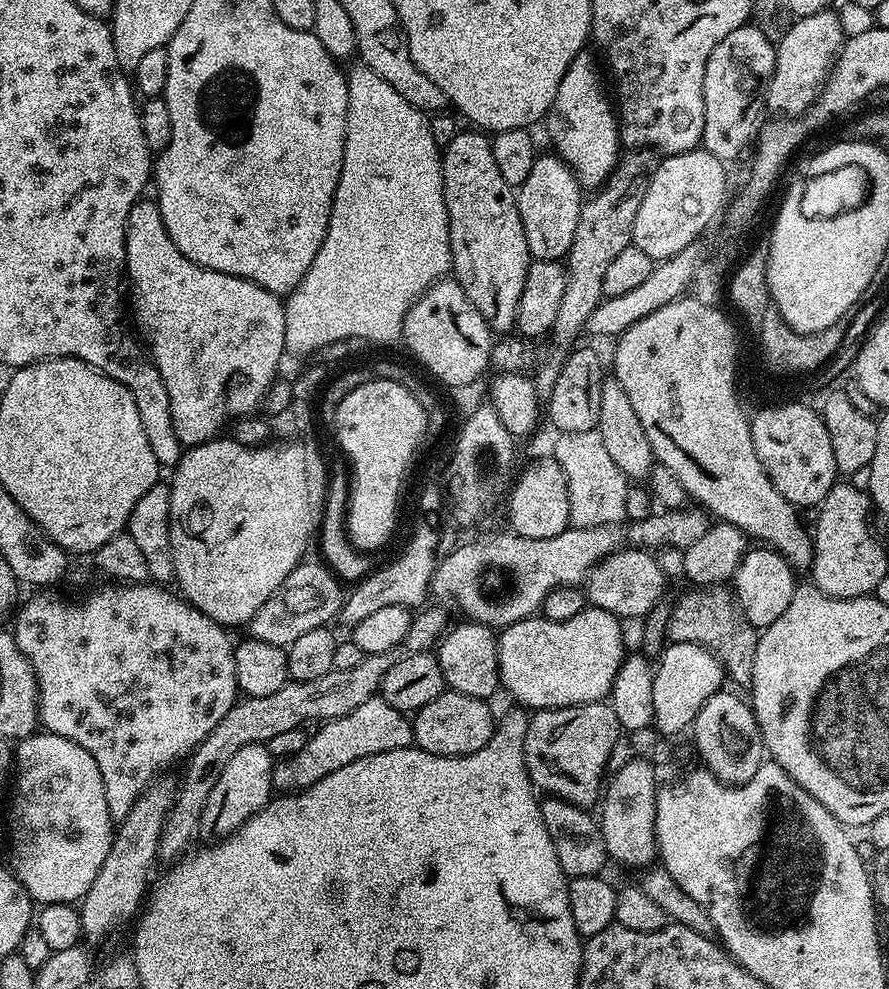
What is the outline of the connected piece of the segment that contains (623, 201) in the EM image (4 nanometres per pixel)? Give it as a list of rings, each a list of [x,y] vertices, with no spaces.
[[[626,160],[608,175],[605,184],[589,195],[592,196],[589,200],[587,197],[580,205],[574,242],[566,257],[566,291],[562,294],[562,303],[550,333],[553,348],[545,354],[544,361],[537,366],[532,376],[532,384],[541,398],[546,398],[552,392],[554,382],[558,382],[558,374],[564,365],[564,357],[573,347],[572,342],[579,336],[580,331],[585,331],[590,314],[594,314],[594,310],[600,305],[604,296],[602,278],[610,267],[610,262],[614,262],[614,257],[632,244],[634,218],[638,218],[638,206],[642,206],[644,191],[648,188],[649,173],[635,172],[635,162]]]

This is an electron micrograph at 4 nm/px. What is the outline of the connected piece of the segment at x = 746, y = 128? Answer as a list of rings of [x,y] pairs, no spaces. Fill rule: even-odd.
[[[749,22],[738,30],[730,30],[730,34],[714,46],[706,62],[702,146],[714,154],[714,158],[725,162],[736,160],[744,151],[749,151],[758,131],[760,108],[762,112],[776,65],[776,44],[768,41],[767,34],[754,24]]]

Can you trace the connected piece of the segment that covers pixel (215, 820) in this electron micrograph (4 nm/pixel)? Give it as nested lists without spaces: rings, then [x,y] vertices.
[[[268,744],[242,746],[242,750],[238,750],[238,754],[234,754],[234,758],[230,758],[230,762],[226,762],[226,767],[222,769],[218,782],[214,782],[214,790],[210,790],[210,798],[206,798],[206,806],[200,819],[200,832],[203,835],[212,836],[208,838],[223,838],[232,832],[237,832],[251,816],[258,814],[258,810],[262,810],[267,806],[268,801],[273,799],[272,769],[274,767],[274,755],[272,756],[270,749],[271,747]]]

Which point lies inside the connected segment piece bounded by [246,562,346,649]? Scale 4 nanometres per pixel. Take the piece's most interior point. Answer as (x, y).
(311, 597)

